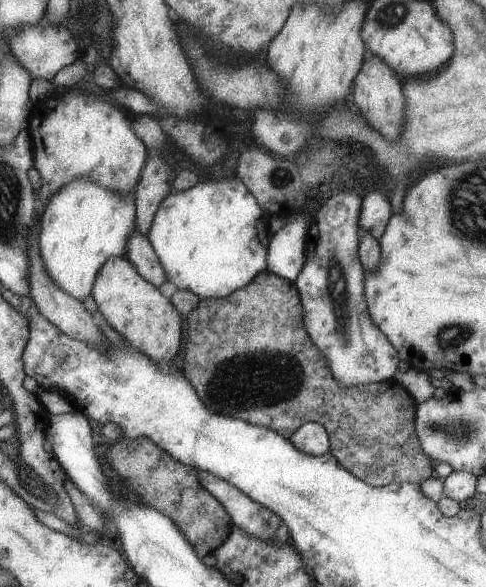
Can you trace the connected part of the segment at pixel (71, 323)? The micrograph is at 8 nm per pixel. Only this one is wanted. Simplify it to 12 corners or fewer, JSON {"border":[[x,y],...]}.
{"border":[[30,235],[30,298],[70,339],[98,349],[100,333],[82,302],[46,273]]}

